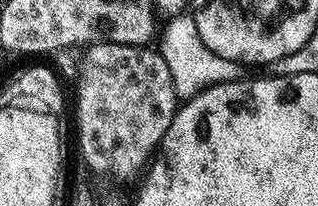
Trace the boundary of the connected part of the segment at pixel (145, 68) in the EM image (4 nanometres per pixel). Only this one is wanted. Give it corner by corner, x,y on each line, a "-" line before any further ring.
100,39
88,44
85,51
83,70
79,73
79,98
75,101
79,153
84,163
99,173
131,173
143,160
148,160
152,151
158,150
165,131
169,131
169,123
175,118
177,98
169,63
165,63
158,48
147,45
122,45

